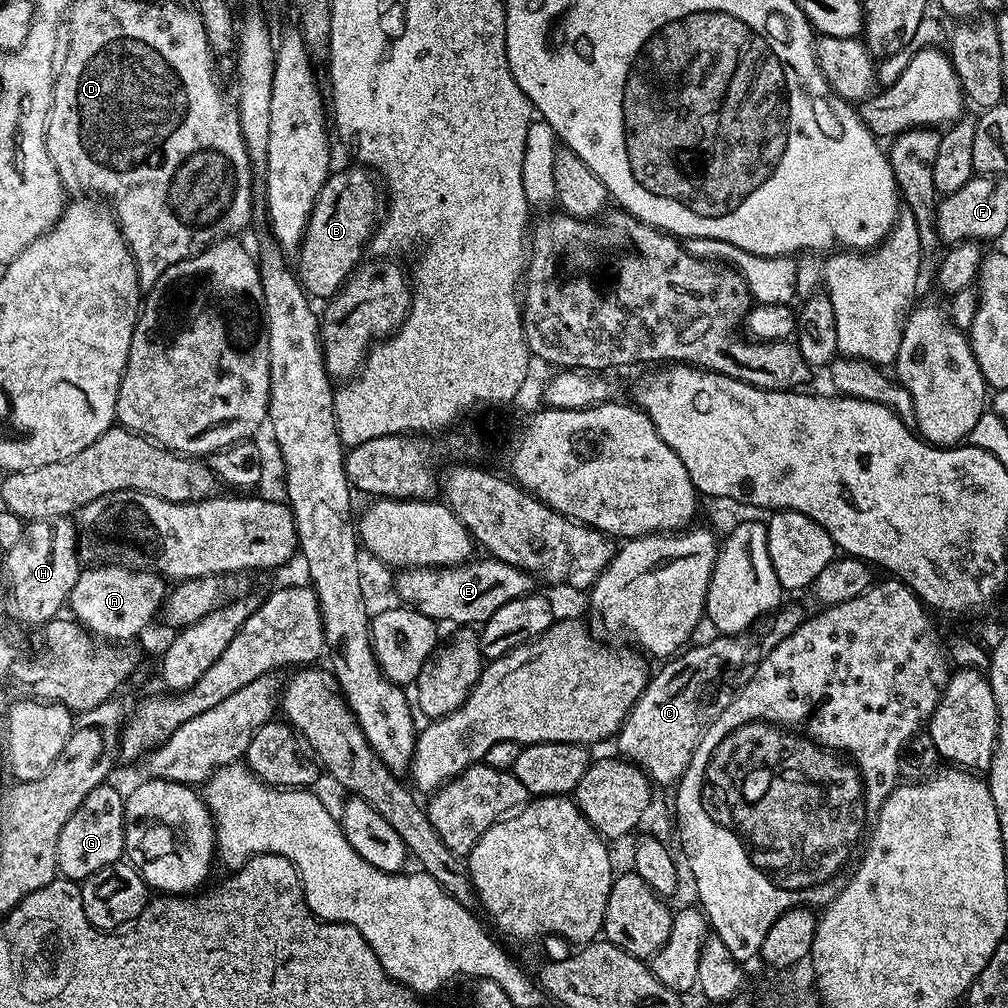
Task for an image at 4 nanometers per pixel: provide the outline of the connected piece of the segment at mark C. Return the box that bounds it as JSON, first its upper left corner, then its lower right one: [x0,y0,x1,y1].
[614,606,806,785]

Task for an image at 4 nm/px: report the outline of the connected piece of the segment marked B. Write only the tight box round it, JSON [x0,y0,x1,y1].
[294,167,382,302]

